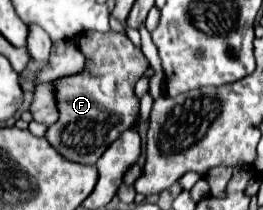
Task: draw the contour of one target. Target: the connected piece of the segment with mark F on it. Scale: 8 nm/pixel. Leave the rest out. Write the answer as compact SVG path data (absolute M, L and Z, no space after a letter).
M89 30L79 38L79 50L85 56L85 70L73 76L65 76L53 82L55 100L57 100L57 112L59 118L53 126L47 128L45 138L47 142L67 160L77 164L95 164L101 154L109 148L113 140L127 128L131 128L139 118L139 98L135 96L135 82L143 76L147 70L147 58L143 56L141 48L137 48L123 32L95 32Z

